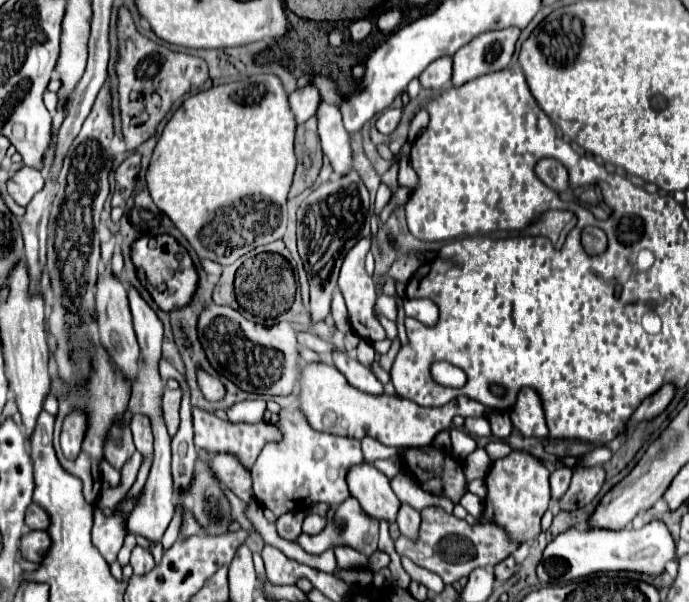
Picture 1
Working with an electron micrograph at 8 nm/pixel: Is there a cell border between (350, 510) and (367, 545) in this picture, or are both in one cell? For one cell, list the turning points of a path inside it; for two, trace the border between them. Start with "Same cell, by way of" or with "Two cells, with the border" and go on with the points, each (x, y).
Same cell, by way of (356, 530)

